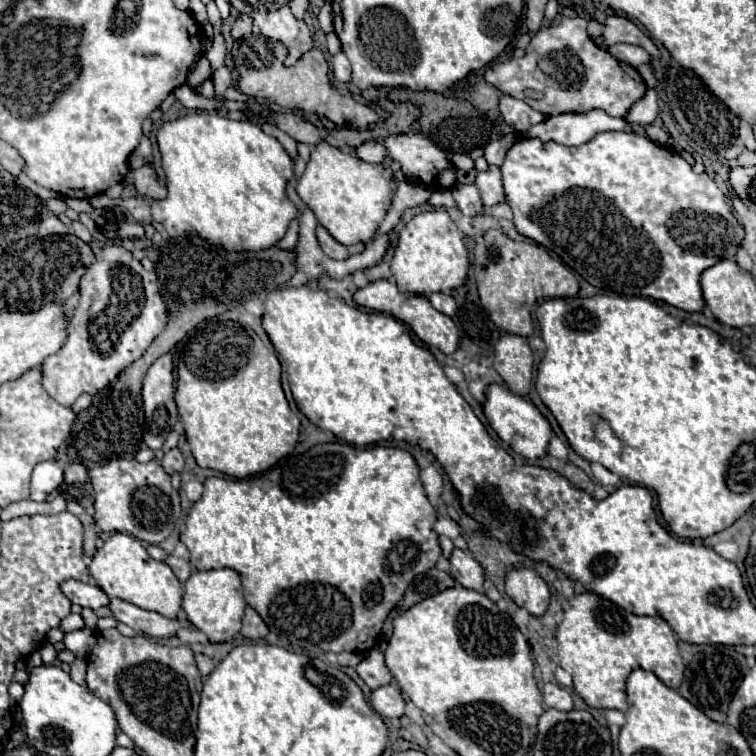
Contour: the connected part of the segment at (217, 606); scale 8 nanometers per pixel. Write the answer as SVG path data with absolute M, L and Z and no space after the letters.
M218 569L218 571L196 571L184 583L184 601L182 609L188 615L188 621L206 633L210 643L226 643L232 641L240 633L242 615L246 609L246 601L242 595L240 575L234 569Z

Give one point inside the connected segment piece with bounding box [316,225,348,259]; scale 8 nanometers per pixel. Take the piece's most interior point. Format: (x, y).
(330, 246)

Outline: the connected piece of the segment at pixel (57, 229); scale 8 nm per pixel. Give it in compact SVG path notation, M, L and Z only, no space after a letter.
M48 215L40 221L38 225L38 233L44 237L44 235L66 235L68 233L68 227L56 217L56 215Z

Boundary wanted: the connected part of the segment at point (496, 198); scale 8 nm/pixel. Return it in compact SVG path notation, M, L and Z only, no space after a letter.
M490 165L486 171L476 175L476 187L478 187L478 191L482 195L482 203L486 207L504 201L502 177L500 177L500 169L496 165Z

